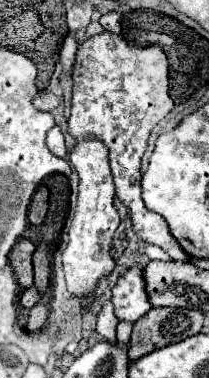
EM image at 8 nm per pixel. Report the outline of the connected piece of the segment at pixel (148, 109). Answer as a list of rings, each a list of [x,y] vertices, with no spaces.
[[[103,32],[91,36],[77,50],[73,66],[73,95],[68,131],[76,140],[101,138],[109,148],[109,162],[115,178],[117,198],[131,214],[133,232],[151,244],[165,248],[173,260],[189,260],[185,250],[171,238],[167,222],[147,210],[141,198],[141,156],[147,138],[157,122],[161,122],[175,102],[169,98],[169,64],[161,46],[129,46],[121,36]]]

